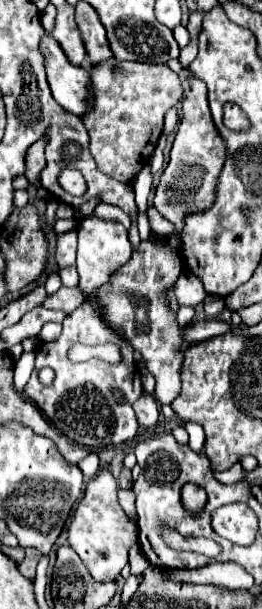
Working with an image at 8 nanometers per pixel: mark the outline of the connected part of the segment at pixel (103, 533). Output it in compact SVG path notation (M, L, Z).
M108 467L100 469L96 479L88 483L84 499L80 501L74 519L68 527L68 543L80 555L82 563L88 567L90 575L96 581L116 581L122 567L128 563L130 547L136 543L136 523L132 523L120 509L116 493L116 479L108 471Z

